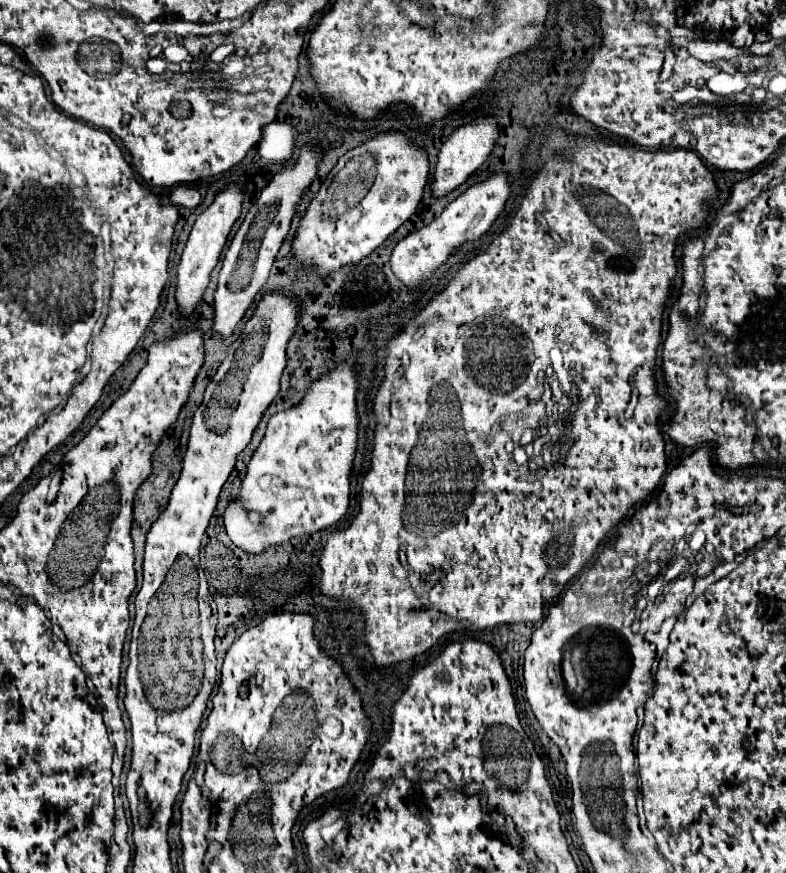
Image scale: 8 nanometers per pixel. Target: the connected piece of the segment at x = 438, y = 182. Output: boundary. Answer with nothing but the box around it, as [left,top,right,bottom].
[431,117,499,197]

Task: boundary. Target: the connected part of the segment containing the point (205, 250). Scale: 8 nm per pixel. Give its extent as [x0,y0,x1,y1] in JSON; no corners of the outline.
[175,185,243,317]

